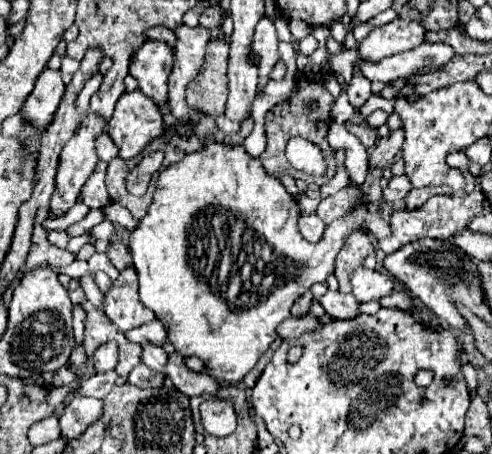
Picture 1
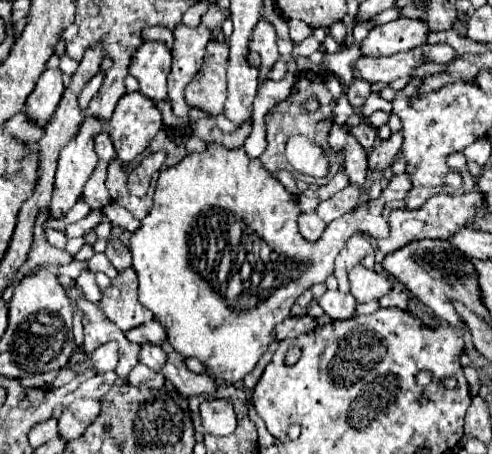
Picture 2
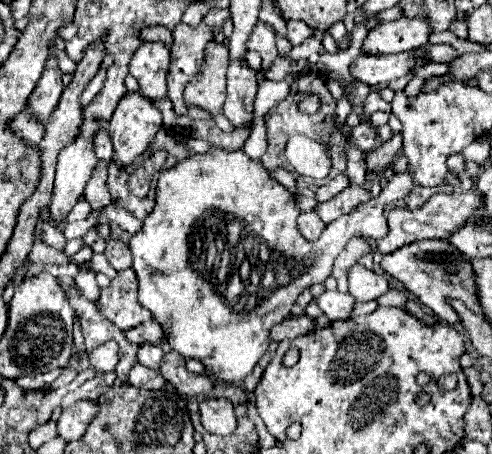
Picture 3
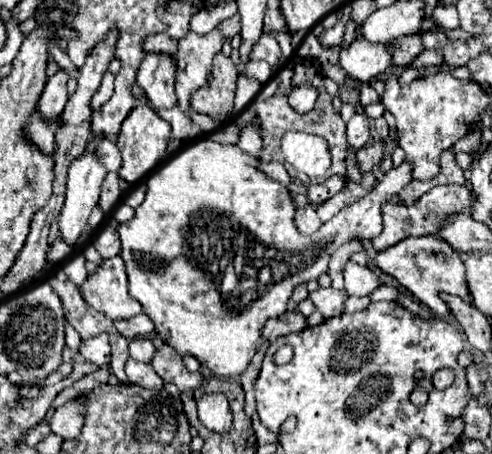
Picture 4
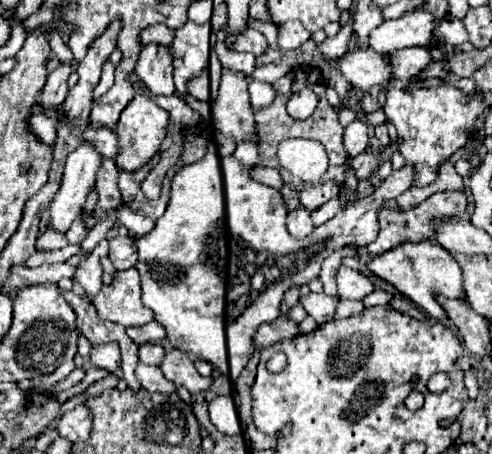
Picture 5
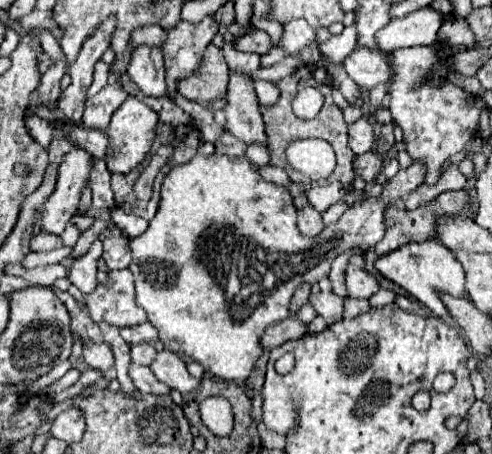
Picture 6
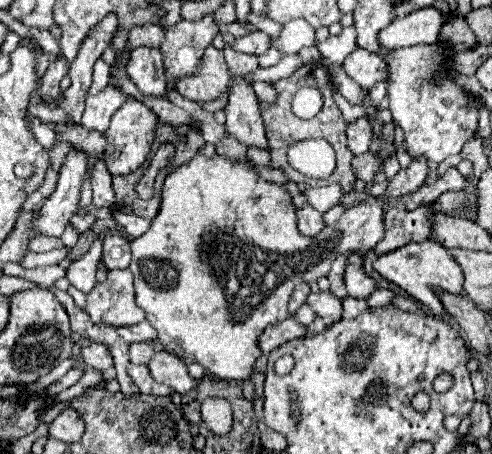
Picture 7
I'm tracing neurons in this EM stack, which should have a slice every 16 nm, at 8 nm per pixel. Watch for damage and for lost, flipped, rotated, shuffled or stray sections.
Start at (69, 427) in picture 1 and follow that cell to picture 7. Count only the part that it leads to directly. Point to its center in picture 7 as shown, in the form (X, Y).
(68, 428)

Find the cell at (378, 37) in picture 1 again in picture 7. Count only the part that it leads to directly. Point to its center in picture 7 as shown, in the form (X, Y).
(422, 27)

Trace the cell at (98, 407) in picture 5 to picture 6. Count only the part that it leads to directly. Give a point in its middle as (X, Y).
(145, 440)

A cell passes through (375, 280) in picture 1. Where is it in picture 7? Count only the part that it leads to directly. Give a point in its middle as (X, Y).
(359, 285)

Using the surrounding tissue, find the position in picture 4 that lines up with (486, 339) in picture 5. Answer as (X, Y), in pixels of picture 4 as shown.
(488, 336)

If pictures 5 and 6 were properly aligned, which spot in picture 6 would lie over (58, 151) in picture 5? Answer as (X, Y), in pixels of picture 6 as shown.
(52, 152)

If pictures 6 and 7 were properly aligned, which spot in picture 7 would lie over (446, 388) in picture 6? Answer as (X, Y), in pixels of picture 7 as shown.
(446, 388)

